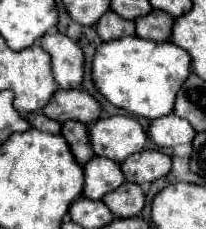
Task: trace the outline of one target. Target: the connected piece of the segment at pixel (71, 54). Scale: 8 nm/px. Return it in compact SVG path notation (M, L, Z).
M46 33L40 41L52 57L52 73L62 89L78 89L84 79L84 53L76 41L62 33Z

